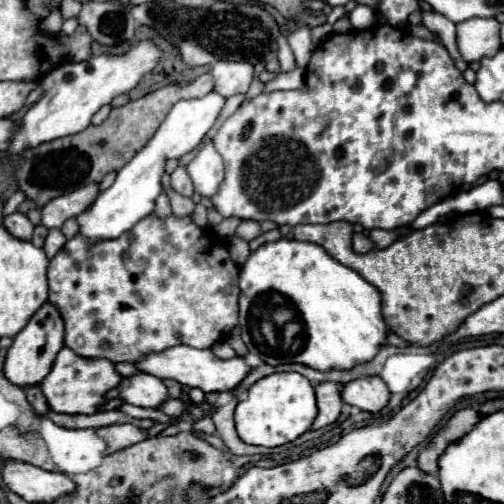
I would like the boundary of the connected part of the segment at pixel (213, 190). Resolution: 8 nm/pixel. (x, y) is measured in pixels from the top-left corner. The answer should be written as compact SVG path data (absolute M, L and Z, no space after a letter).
M211 142L203 144L199 154L187 164L187 172L193 180L195 192L203 198L215 198L223 180L223 160Z

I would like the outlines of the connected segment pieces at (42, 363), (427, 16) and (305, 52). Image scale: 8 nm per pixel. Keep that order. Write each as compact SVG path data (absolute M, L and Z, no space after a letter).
M47 302L35 312L29 324L13 338L13 346L7 350L5 358L5 368L3 368L5 378L19 388L39 386L43 378L51 372L55 356L59 354L61 348L63 348L63 320L59 312Z
M425 10L425 12L423 12L423 24L425 24L431 32L439 34L443 46L445 46L445 48L449 50L449 54L451 54L451 60L453 60L455 68L461 70L461 72L465 72L469 66L467 66L467 62L465 62L465 60L461 58L461 54L459 54L459 48L457 48L457 42L455 42L455 24L453 24L451 20L443 18L441 14L433 12L433 10Z
M303 26L303 28L297 28L295 32L289 34L289 44L291 44L291 50L295 54L295 60L301 68L307 68L309 64L309 58L315 50L313 42L311 42L311 28L309 26Z

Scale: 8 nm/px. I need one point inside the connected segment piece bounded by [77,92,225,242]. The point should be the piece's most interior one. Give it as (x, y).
(132, 197)

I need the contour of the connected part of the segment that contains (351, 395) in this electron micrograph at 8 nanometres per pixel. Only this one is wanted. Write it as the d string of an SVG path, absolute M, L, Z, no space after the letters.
M379 376L371 378L359 378L355 382L349 382L343 392L343 400L351 406L357 406L359 410L379 414L391 398L391 392L387 390L387 384Z

